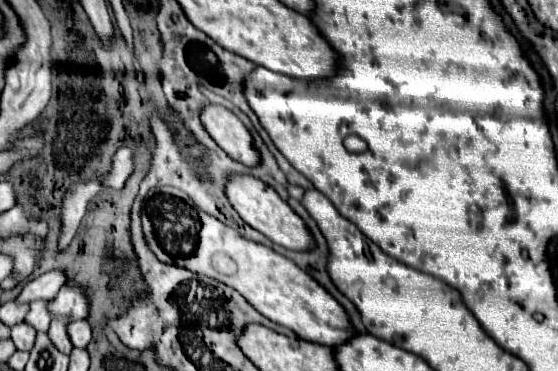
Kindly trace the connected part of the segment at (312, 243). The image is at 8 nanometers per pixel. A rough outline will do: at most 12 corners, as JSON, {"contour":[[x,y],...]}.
{"contour":[[250,175],[228,179],[238,215],[272,243],[312,251],[300,215]]}

